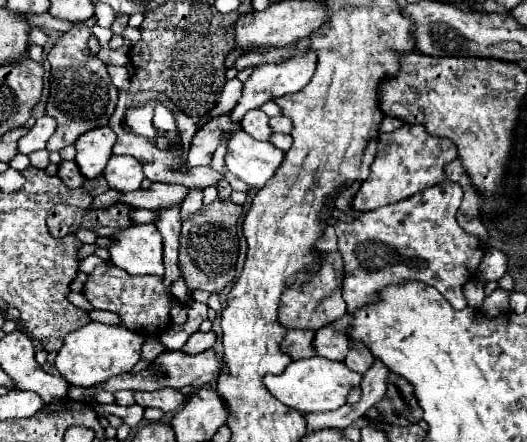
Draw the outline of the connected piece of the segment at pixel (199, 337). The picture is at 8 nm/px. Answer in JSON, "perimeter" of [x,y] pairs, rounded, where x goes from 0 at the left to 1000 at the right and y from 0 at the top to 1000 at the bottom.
{"perimeter":[[[404,747],[400,751],[370,751],[343,792],[355,801],[378,801],[378,796],[404,787],[404,778],[408,778],[408,751]]]}

